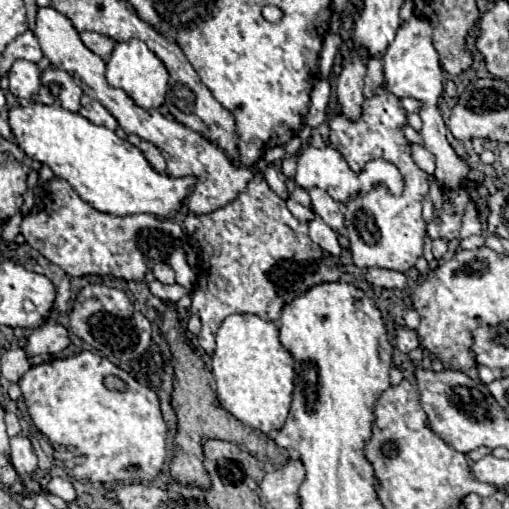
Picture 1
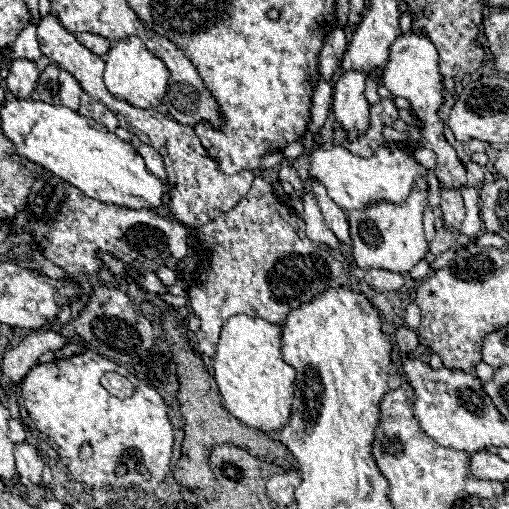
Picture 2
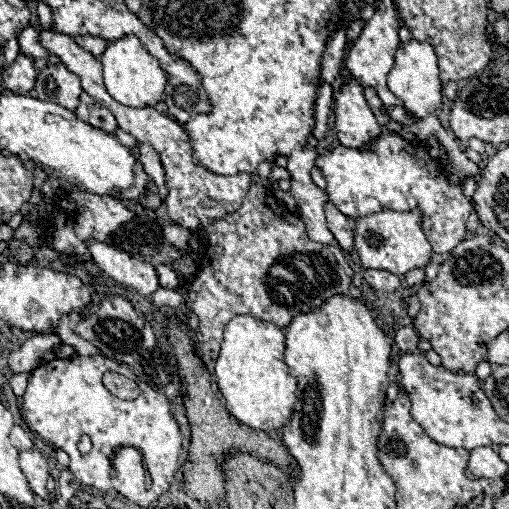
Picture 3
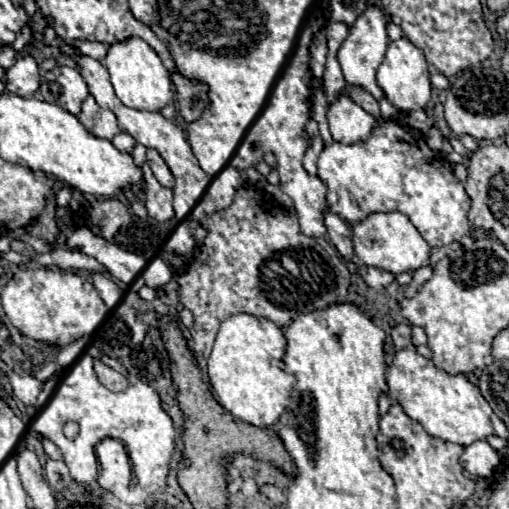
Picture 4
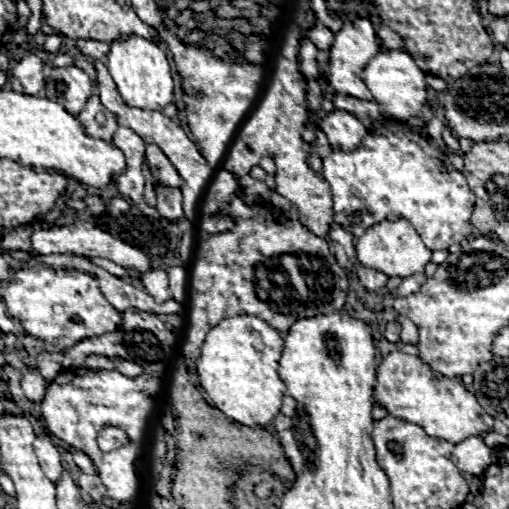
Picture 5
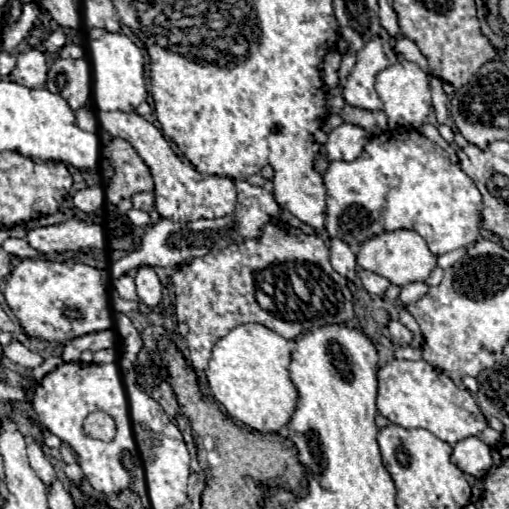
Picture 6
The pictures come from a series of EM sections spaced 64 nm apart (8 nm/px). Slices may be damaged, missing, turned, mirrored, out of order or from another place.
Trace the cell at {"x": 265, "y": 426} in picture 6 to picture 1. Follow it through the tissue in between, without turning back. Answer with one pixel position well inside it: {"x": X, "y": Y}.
{"x": 254, "y": 377}

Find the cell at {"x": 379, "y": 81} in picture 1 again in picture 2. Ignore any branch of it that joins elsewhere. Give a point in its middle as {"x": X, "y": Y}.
{"x": 371, "y": 91}

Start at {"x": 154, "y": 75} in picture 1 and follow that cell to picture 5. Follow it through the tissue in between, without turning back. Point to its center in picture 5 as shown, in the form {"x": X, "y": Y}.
{"x": 143, "y": 77}

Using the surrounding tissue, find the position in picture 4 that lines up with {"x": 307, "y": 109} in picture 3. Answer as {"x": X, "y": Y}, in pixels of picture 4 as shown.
{"x": 295, "y": 101}

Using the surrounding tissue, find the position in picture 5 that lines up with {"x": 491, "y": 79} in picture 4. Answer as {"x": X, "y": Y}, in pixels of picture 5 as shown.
{"x": 490, "y": 81}

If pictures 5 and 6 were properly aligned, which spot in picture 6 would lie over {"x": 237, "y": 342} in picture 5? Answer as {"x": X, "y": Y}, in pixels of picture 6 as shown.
{"x": 242, "y": 349}

